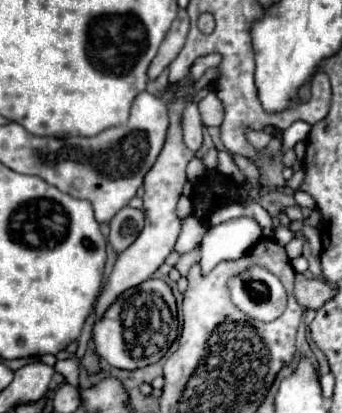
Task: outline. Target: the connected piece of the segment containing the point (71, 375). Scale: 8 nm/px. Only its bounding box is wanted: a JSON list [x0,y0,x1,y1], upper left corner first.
[55,358,79,386]

